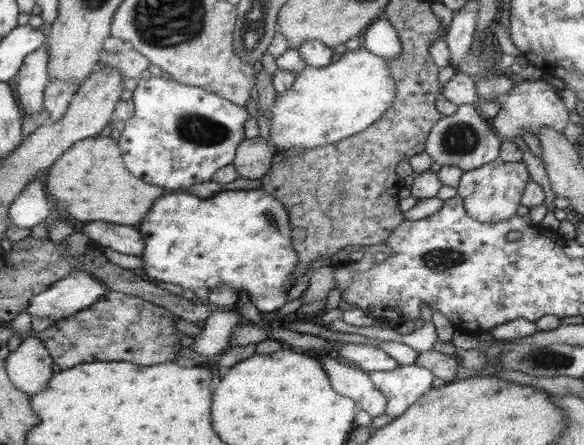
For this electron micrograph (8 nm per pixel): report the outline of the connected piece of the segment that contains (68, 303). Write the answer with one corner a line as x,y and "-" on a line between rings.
73,270
66,278
62,278
53,282
50,287
28,299
27,314
38,318
54,318
63,319
75,315
78,311
83,311
91,306
99,299
100,295
108,292
107,288
96,280
94,276
90,276
83,270

